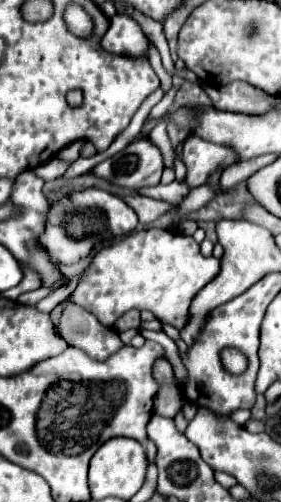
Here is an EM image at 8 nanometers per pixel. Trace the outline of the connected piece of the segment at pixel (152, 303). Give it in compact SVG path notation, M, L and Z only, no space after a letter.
M147 227L125 237L117 237L109 245L101 247L91 259L91 265L79 277L77 289L70 297L107 327L113 327L117 319L131 309L147 309L159 321L181 331L189 321L187 315L191 301L209 281L217 277L219 269L221 259L203 257L193 237Z

